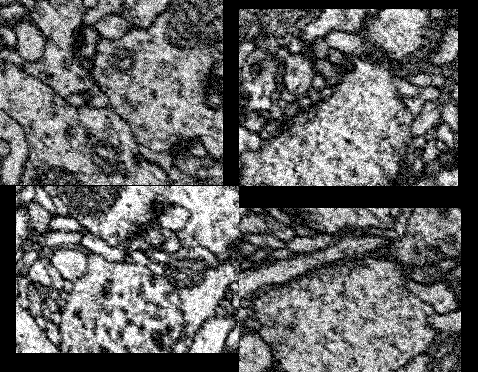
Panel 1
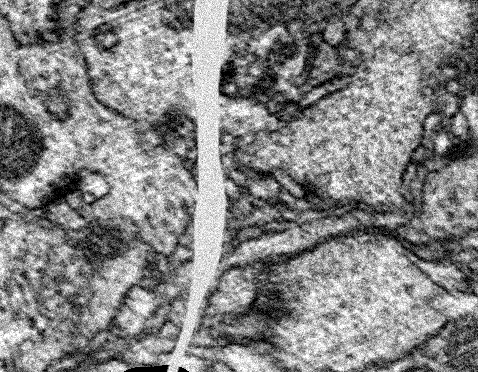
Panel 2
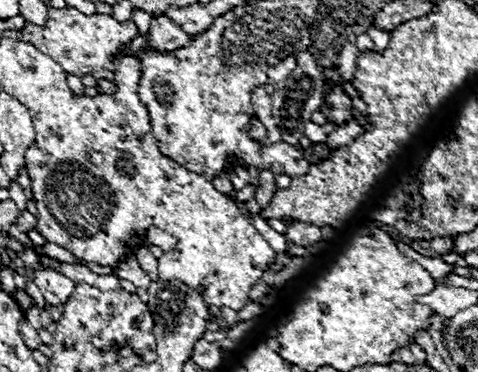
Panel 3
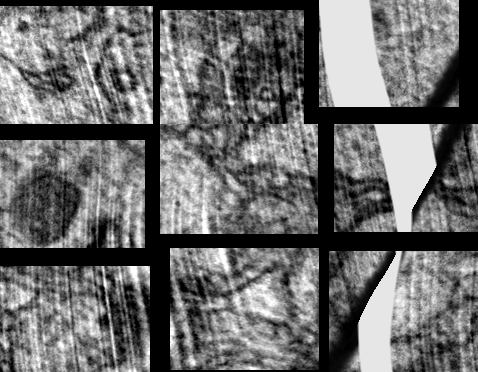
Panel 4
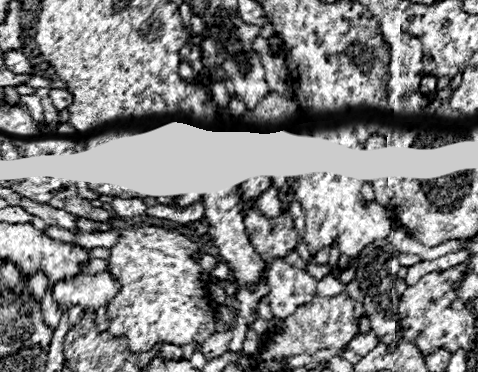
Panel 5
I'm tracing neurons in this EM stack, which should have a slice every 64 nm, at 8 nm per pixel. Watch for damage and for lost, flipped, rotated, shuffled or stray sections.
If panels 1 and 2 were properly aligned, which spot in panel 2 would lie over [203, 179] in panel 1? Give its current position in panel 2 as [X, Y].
[191, 162]

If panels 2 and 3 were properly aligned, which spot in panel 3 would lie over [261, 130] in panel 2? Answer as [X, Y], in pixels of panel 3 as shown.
[297, 176]

